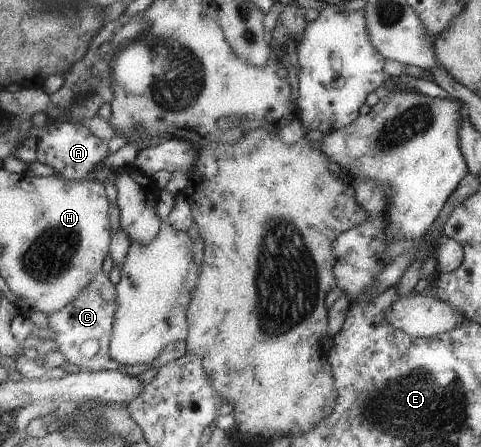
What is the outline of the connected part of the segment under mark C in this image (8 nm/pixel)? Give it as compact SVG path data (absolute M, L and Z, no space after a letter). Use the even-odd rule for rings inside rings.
M99 271L96 277L89 283L80 295L71 301L65 308L51 313L48 318L48 330L50 338L55 340L58 345L58 351L62 353L70 363L84 367L92 372L100 370L120 370L135 376L150 368L159 368L165 363L174 361L182 357L186 351L186 343L170 342L149 361L140 365L124 365L113 360L110 356L111 329L115 315L117 303L115 302L115 285L108 280L106 274Z

